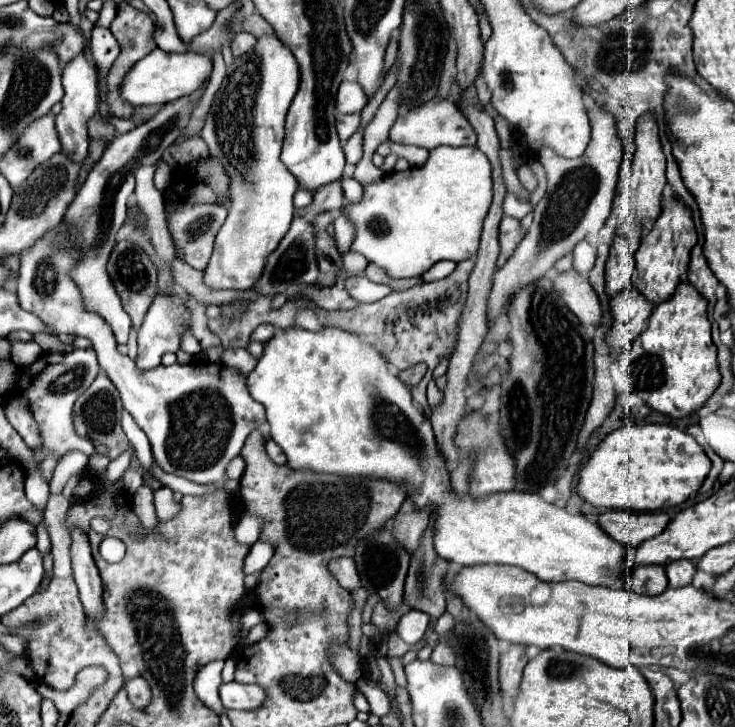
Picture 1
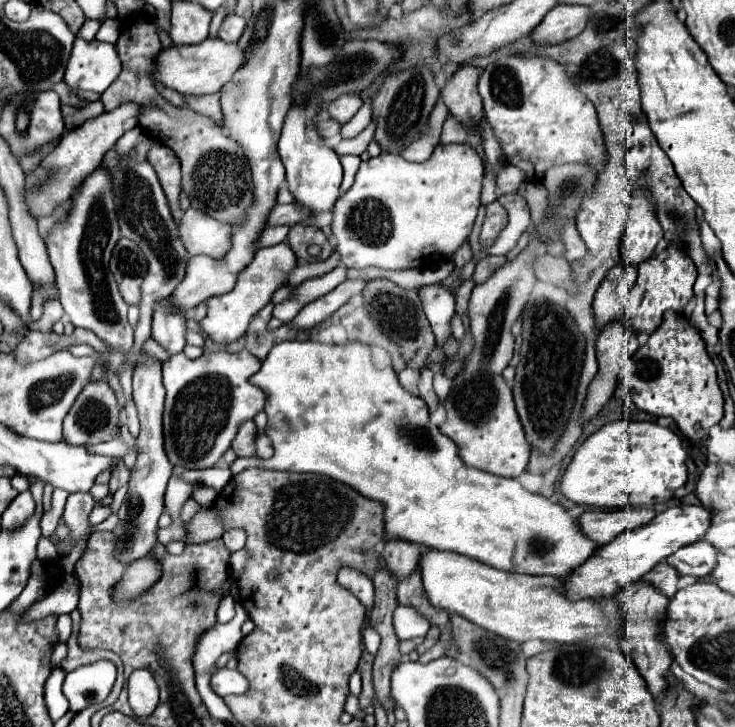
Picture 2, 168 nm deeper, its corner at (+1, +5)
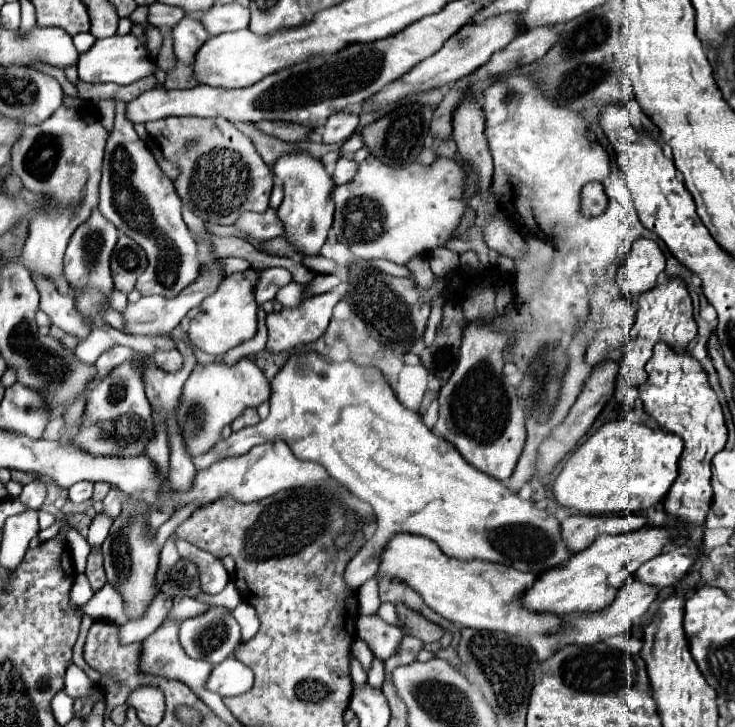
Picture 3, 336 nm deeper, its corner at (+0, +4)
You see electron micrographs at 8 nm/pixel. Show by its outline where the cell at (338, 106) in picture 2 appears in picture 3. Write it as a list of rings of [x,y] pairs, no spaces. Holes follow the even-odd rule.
[[[350,111],[332,113],[322,127],[322,141],[328,145],[342,145],[358,127],[358,115]]]

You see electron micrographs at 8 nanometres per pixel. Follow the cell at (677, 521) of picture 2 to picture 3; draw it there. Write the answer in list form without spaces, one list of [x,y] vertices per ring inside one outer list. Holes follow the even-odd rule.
[[[646,529],[638,533],[622,533],[622,537],[598,537],[594,545],[586,547],[582,553],[574,553],[570,561],[544,571],[538,575],[536,583],[520,597],[522,605],[532,613],[554,613],[570,615],[576,611],[598,611],[614,601],[618,589],[632,579],[634,569],[646,563],[650,557],[656,557],[662,547],[670,541],[670,535],[664,529]]]

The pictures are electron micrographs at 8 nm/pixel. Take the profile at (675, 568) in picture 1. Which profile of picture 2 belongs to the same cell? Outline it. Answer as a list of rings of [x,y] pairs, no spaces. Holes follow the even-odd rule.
[[[661,562],[661,564],[657,564],[657,568],[653,568],[653,572],[645,574],[645,580],[649,584],[653,584],[657,590],[661,590],[665,596],[673,596],[677,592],[679,572],[673,566]]]

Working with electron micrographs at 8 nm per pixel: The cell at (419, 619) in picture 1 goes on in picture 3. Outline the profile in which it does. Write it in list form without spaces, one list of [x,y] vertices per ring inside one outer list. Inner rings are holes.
[[[382,603],[382,607],[378,609],[378,617],[382,617],[382,621],[390,623],[390,625],[398,625],[398,615],[396,615],[396,609],[392,603]]]

